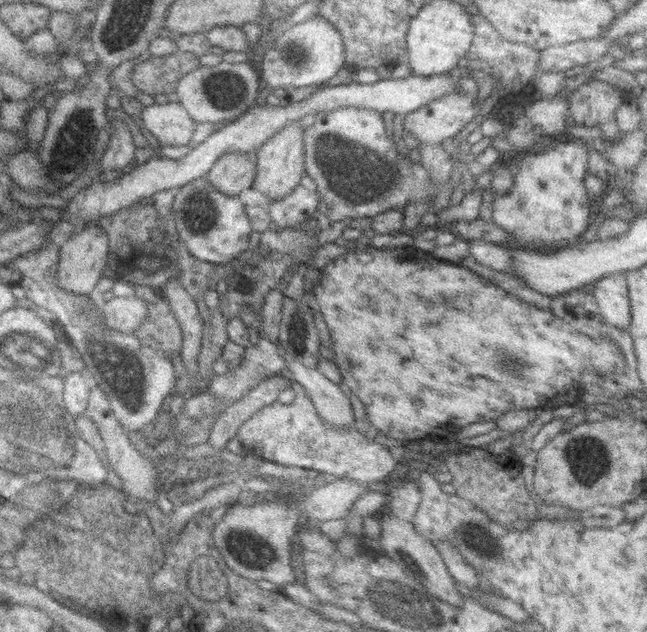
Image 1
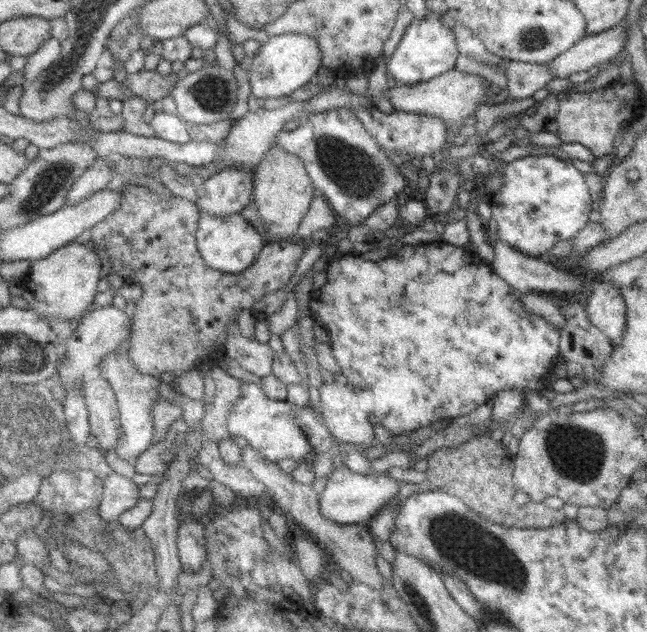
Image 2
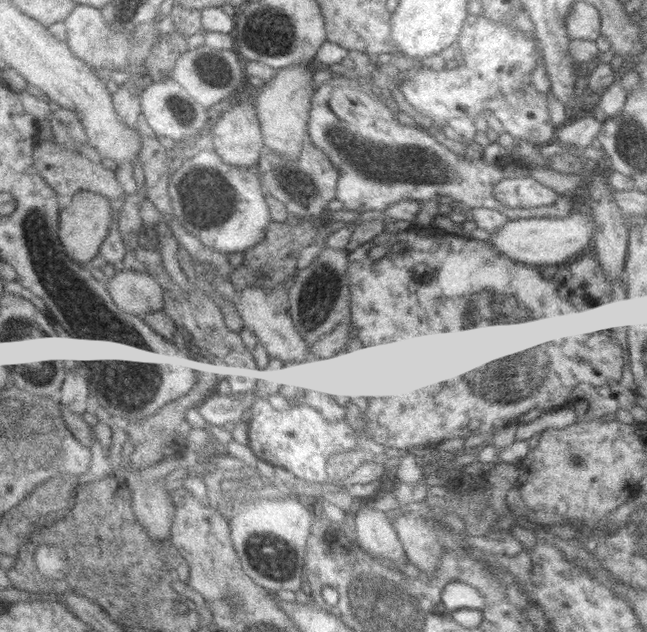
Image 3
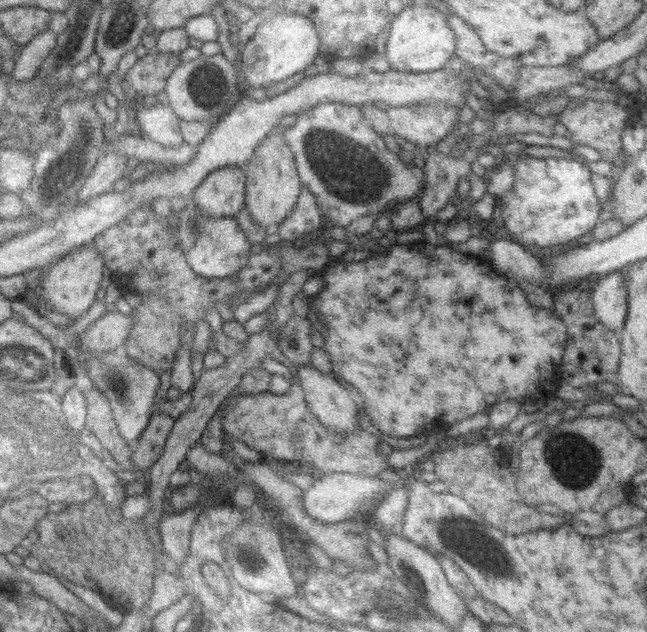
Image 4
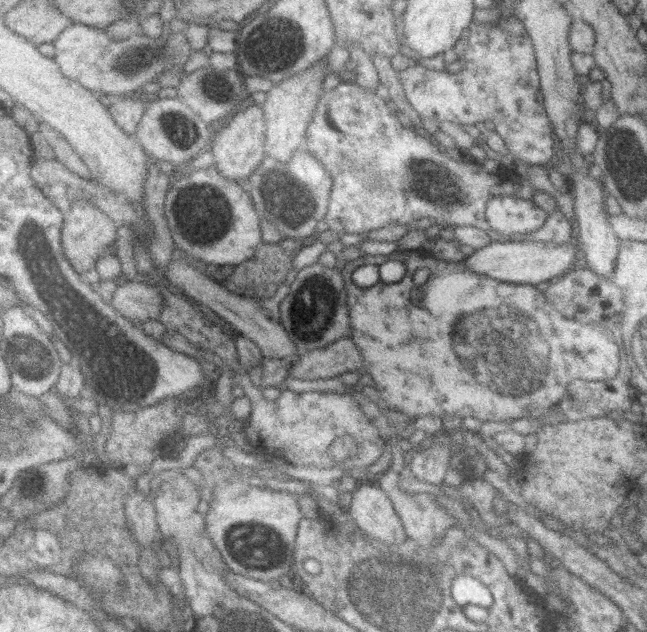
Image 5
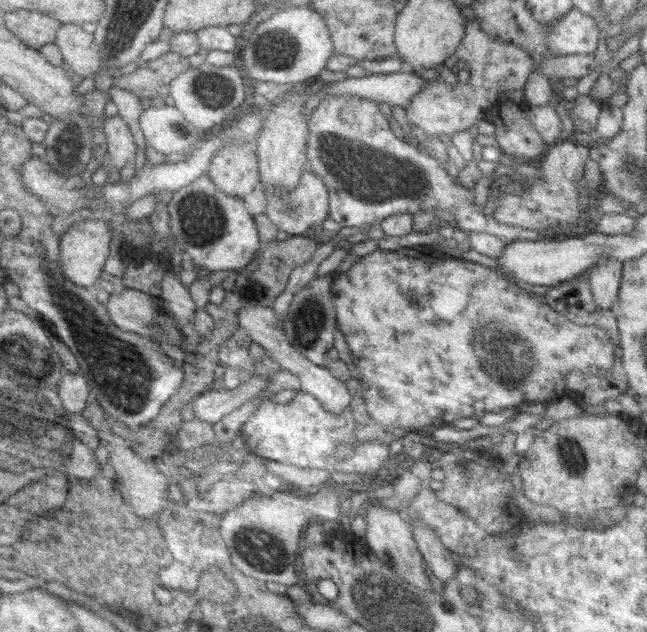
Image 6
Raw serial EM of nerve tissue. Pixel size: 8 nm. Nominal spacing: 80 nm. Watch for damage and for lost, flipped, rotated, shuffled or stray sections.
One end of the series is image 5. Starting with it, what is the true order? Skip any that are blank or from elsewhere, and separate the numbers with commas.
5, 3, 6, 1, 4, 2

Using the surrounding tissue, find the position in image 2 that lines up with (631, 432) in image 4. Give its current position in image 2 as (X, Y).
(632, 427)

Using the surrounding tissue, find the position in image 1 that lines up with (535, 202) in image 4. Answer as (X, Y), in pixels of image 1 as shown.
(526, 204)

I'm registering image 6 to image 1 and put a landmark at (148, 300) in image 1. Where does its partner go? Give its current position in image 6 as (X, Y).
(149, 304)

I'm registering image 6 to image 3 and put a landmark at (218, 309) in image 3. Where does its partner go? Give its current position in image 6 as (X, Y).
(212, 317)

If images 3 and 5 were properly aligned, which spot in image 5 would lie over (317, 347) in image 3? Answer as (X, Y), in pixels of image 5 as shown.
(316, 361)

